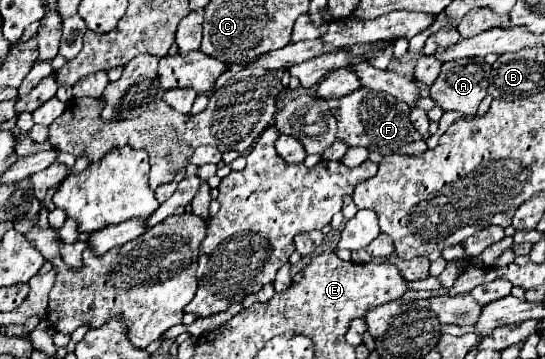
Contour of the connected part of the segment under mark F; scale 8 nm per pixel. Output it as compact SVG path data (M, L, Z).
M360 88L348 96L328 100L332 114L338 122L336 138L348 146L362 146L370 152L380 152L382 156L388 154L406 154L406 156L420 156L428 150L424 138L414 130L410 122L410 108L408 104L396 100L384 92L372 92L370 88Z

